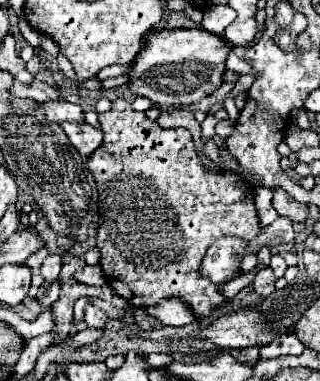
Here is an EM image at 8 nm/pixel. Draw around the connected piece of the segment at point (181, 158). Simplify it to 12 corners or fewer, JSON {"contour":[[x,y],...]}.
{"contour":[[116,98],[88,158],[108,284],[226,304],[198,266],[260,232],[254,186]]}

